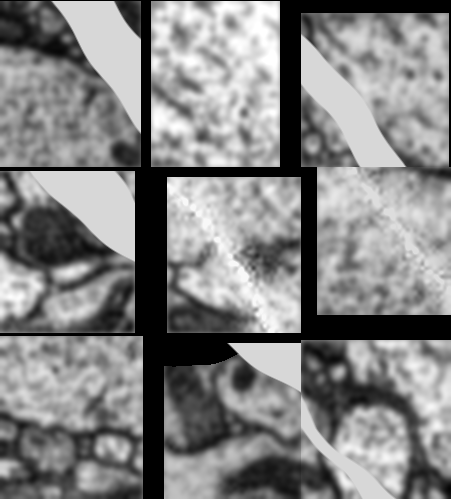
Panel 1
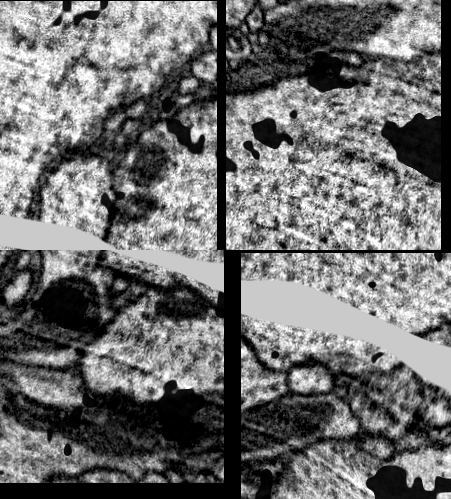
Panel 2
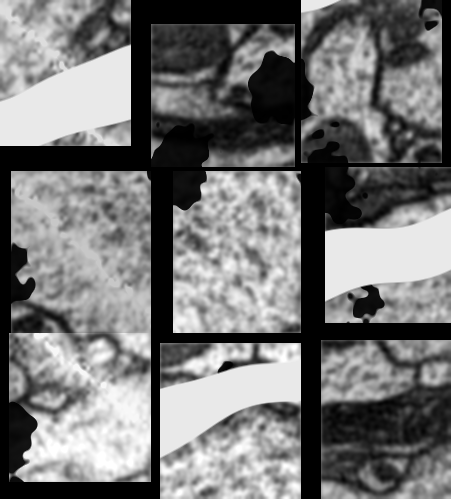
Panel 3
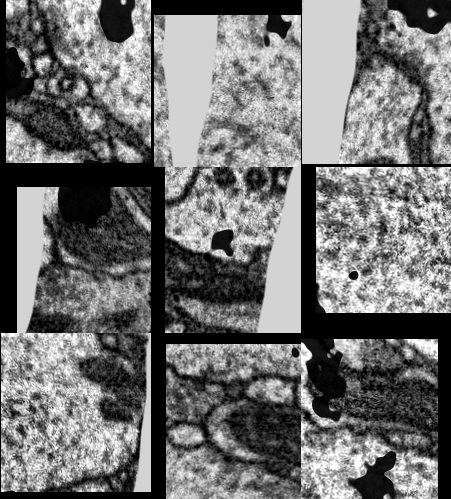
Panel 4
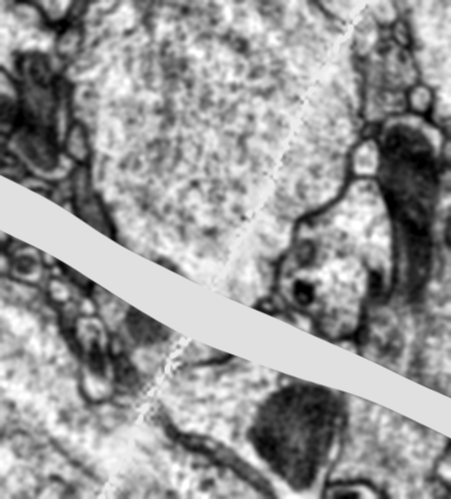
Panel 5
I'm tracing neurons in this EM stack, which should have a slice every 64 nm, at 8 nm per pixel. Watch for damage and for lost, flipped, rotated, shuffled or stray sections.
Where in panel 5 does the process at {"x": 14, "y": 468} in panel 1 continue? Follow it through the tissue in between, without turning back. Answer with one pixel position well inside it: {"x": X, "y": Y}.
{"x": 385, "y": 11}

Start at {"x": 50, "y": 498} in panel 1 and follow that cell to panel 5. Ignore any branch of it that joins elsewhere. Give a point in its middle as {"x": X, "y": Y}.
{"x": 420, "y": 98}

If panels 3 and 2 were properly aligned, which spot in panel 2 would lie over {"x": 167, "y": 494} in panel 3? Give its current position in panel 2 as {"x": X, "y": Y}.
{"x": 345, "y": 114}

